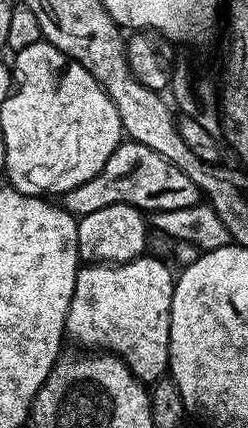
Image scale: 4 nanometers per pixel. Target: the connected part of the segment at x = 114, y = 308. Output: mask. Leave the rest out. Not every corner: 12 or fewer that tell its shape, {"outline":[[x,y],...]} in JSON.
{"outline":[[82,264],[68,340],[166,376],[175,273]]}

